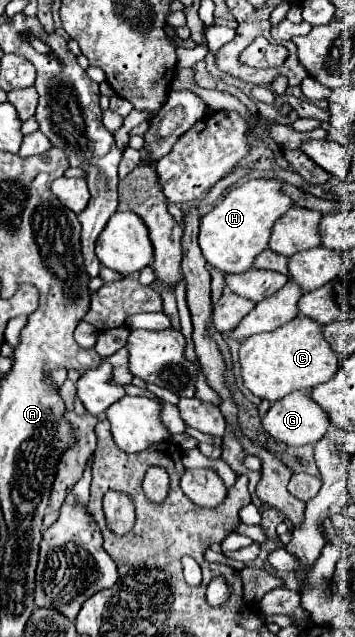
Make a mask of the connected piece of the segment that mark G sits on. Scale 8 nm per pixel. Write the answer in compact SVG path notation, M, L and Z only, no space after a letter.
M293 391L287 399L273 403L261 423L271 437L287 445L313 445L331 427L327 411L317 407L307 391Z

